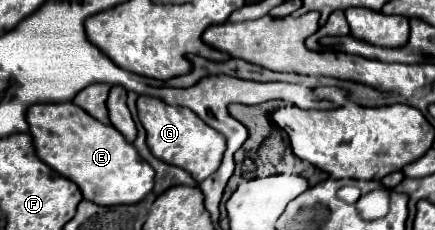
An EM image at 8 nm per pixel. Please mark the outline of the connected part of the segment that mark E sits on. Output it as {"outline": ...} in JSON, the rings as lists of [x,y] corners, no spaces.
{"outline":[[[36,103],[26,111],[38,157],[64,177],[70,177],[86,201],[96,205],[132,205],[154,187],[154,169],[136,153],[112,125],[104,125],[70,103]]]}

